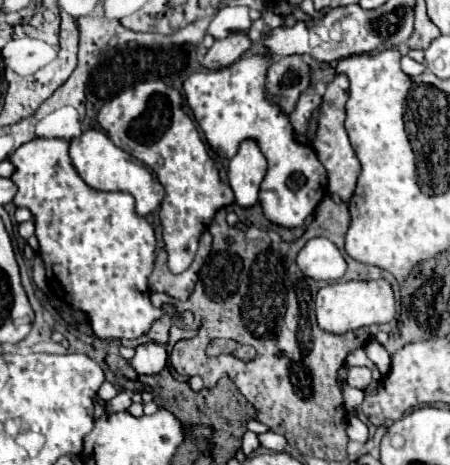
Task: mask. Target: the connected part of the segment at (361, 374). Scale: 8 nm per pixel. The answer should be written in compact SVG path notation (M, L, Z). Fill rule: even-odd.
M348 367L348 377L346 377L346 383L350 387L358 387L358 389L364 389L372 379L372 371L368 367Z

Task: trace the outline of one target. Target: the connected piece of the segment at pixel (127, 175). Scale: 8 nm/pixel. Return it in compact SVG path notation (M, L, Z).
M90 129L90 131L82 133L80 137L72 139L70 141L70 159L72 159L76 173L92 189L130 193L134 197L134 211L138 217L146 217L148 213L152 213L164 197L164 189L162 189L160 181L144 165L132 161L132 157L126 151L122 151L120 147L116 147L110 141L110 137L102 131Z

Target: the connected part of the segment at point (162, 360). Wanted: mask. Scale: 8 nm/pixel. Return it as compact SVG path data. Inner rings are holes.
M150 341L150 343L136 347L136 355L130 363L132 363L134 371L140 375L156 375L166 367L166 361L168 361L166 347Z

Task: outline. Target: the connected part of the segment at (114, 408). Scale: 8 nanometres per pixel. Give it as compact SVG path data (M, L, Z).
M120 391L112 401L106 403L108 413L118 413L118 411L126 411L132 405L132 391Z

